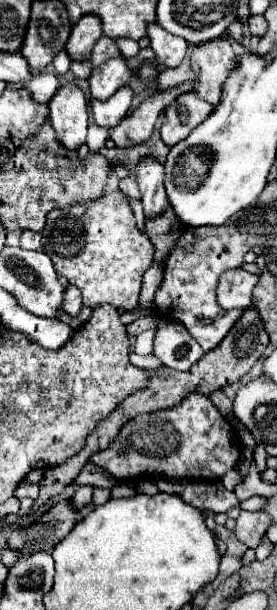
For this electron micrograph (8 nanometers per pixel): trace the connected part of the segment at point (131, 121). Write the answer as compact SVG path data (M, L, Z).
M183 82L179 88L169 88L165 92L155 92L151 98L147 98L139 108L135 108L127 118L123 118L115 128L111 128L111 140L117 148L127 150L137 144L143 144L153 134L155 118L159 118L159 112L163 112L175 96L191 90L191 82Z

